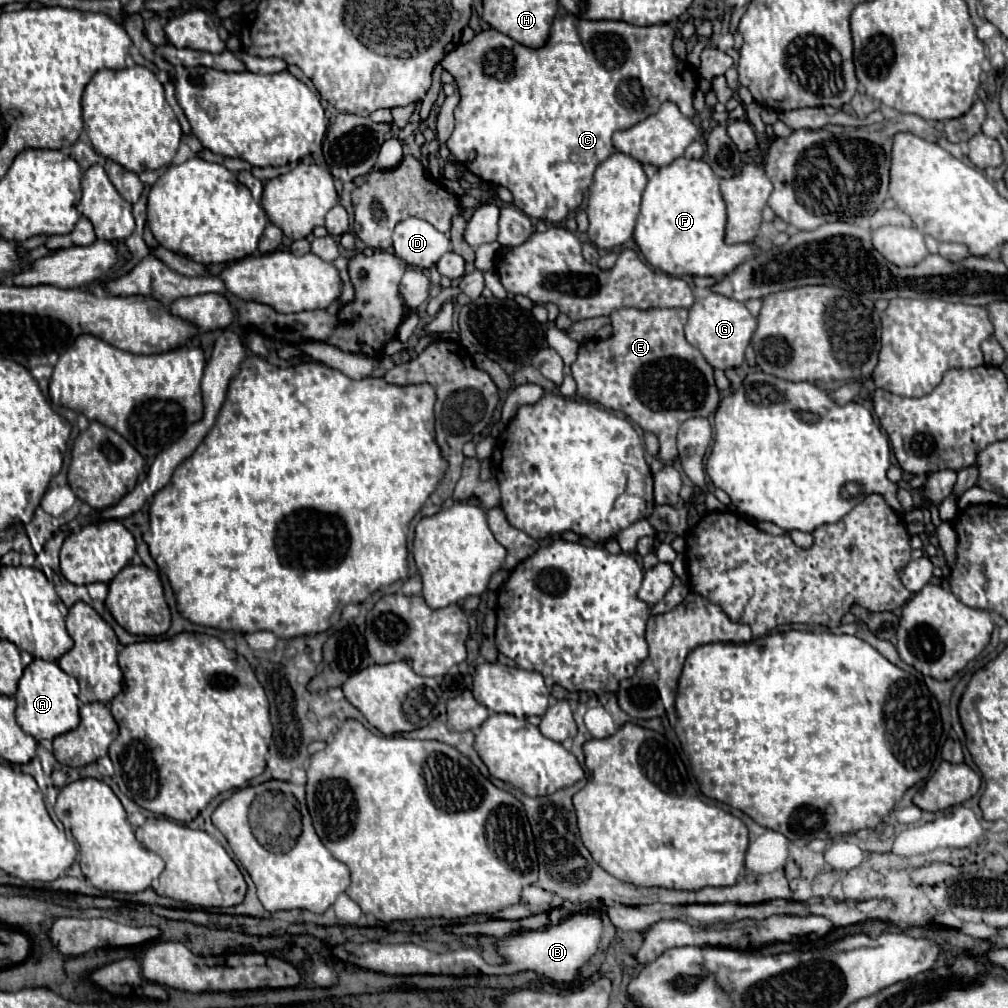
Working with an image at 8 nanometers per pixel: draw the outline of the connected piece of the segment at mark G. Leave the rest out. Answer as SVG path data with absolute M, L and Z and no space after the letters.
M710 292L708 296L698 298L690 308L686 324L686 340L702 352L702 356L708 360L712 368L728 370L744 364L744 352L754 330L756 318L748 312L748 308L742 302Z

